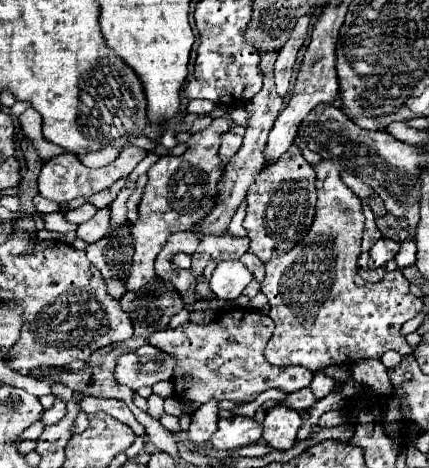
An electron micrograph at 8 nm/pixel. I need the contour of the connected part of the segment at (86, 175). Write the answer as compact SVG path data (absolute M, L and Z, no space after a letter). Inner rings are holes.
M126 146L126 148L116 156L116 160L114 160L112 164L108 164L108 166L104 166L104 168L92 170L92 168L84 166L74 154L66 152L66 154L60 154L60 156L48 160L48 162L42 166L42 172L40 172L40 176L38 176L38 190L40 190L40 194L42 194L44 198L54 200L54 202L60 202L60 204L64 204L64 202L68 202L68 200L74 200L74 198L80 198L80 196L92 196L92 194L96 194L96 192L100 192L100 190L110 188L116 180L126 178L126 176L136 168L136 164L138 164L144 156L146 156L146 150L142 150L142 148L138 148L138 146Z

